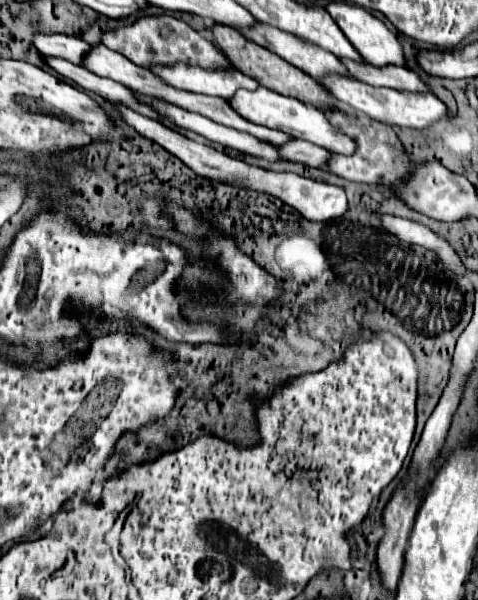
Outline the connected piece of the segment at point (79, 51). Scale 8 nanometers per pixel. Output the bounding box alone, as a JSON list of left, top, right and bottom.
[34,33,92,65]

